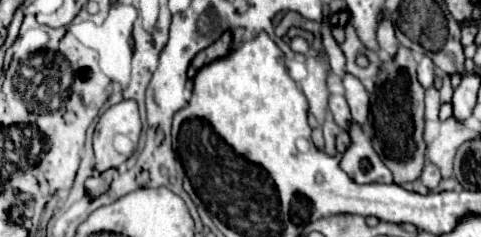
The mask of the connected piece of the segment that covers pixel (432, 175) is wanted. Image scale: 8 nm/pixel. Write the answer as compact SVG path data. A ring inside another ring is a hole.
M427 162L425 164L425 168L423 168L423 184L429 188L429 190L435 190L437 188L437 184L439 184L439 170L437 170L437 166L435 164L431 164L431 162Z

